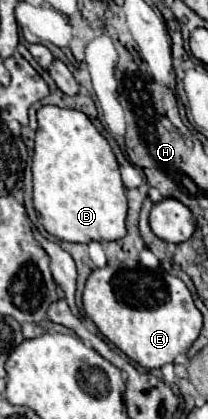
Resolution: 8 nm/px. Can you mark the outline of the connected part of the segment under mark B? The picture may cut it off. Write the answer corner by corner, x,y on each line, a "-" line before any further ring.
42,106
34,140
34,208
48,234
64,242
120,240
126,234
126,188
106,138
80,110

